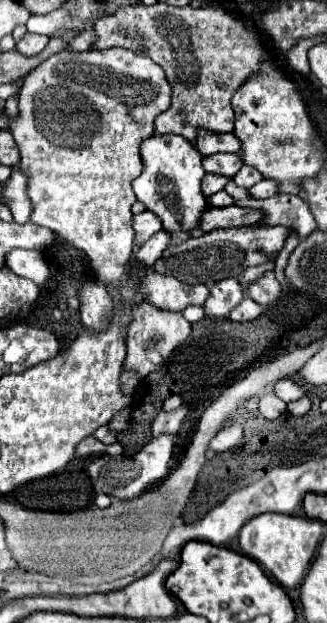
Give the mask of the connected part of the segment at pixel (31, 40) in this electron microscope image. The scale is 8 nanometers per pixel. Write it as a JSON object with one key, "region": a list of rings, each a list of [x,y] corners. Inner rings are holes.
{"region":[[[26,32],[22,40],[16,42],[16,50],[20,54],[28,54],[28,56],[36,56],[42,52],[42,48],[48,44],[48,36],[38,36],[38,34],[30,34]]]}

